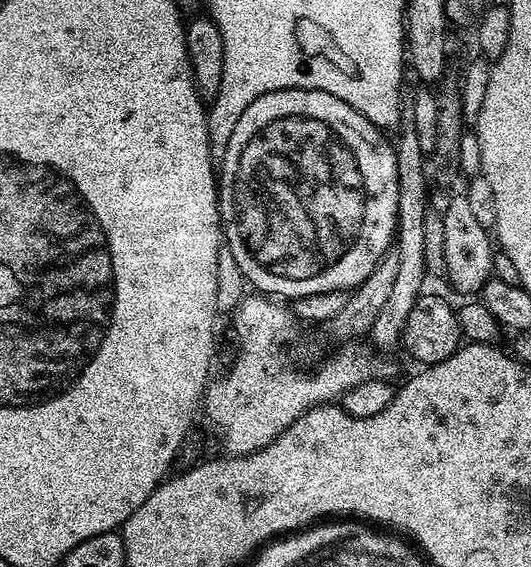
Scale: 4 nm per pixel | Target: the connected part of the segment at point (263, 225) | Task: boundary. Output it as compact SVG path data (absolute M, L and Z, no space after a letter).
M281 89L260 95L236 123L232 139L228 139L226 154L220 159L220 180L218 181L218 212L224 230L224 243L232 251L240 271L244 271L247 282L255 290L278 299L295 299L338 290L353 291L364 284L372 271L391 252L396 241L397 215L397 155L395 146L385 137L383 130L373 125L360 111L348 107L344 99L336 99L328 91L315 89Z

